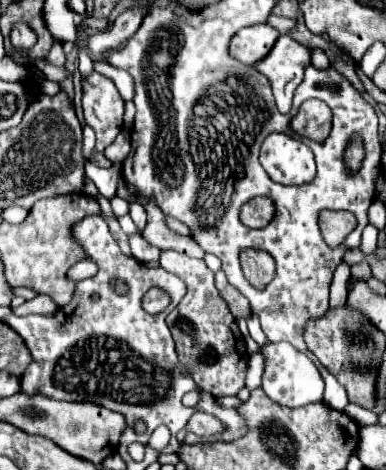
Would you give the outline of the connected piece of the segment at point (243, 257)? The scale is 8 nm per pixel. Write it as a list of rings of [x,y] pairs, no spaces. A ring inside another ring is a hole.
[[[243,250],[239,255],[245,279],[257,289],[264,289],[274,278],[276,264],[271,255],[262,250]]]

